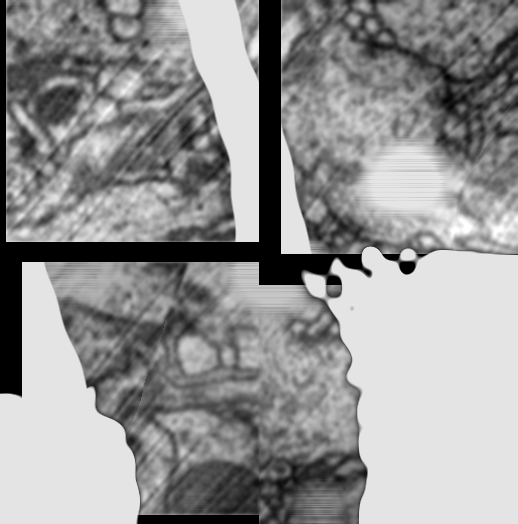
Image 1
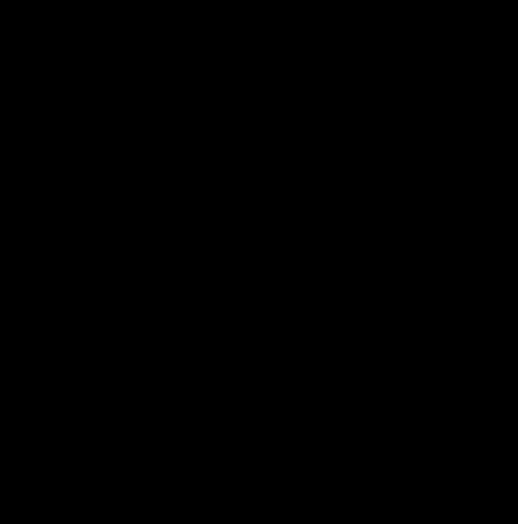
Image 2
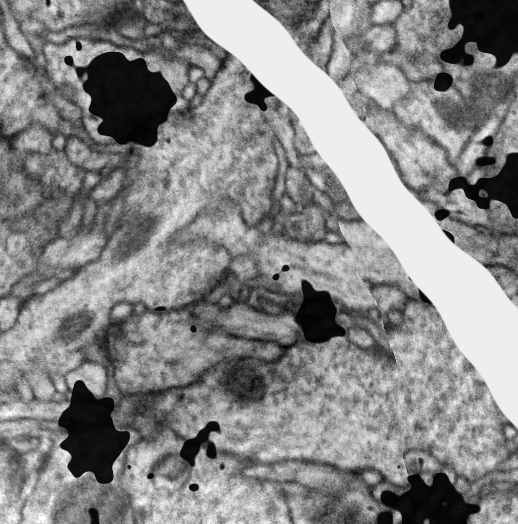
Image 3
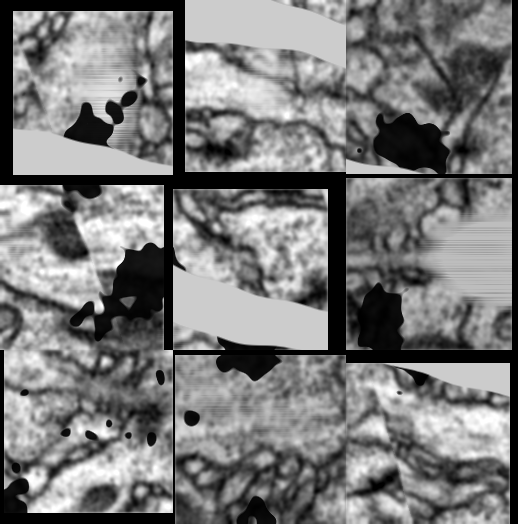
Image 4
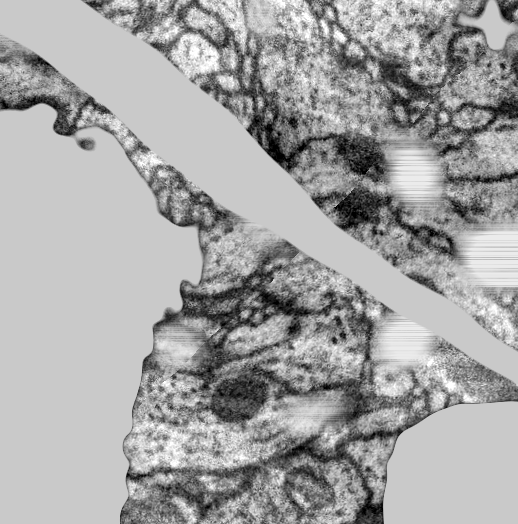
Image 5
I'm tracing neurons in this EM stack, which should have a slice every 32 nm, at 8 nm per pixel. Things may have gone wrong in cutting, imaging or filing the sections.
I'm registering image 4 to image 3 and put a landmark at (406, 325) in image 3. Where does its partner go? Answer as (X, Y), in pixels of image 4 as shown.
(252, 148)

